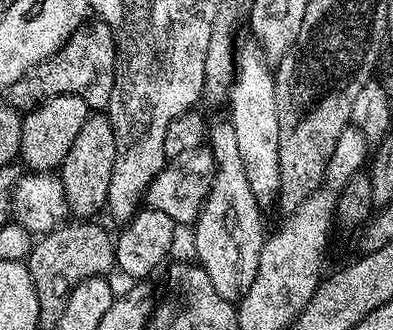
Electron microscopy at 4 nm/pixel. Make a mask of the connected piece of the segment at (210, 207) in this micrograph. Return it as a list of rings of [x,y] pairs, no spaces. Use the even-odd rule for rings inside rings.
[[[231,120],[220,121],[213,129],[211,126],[206,141],[209,146],[212,144],[210,152],[214,172],[212,190],[200,209],[200,218],[194,222],[195,260],[203,265],[206,275],[210,275],[214,291],[218,291],[222,299],[236,303],[258,275],[258,263],[266,240],[264,221],[260,218],[262,210],[254,199],[254,191],[250,191],[250,183],[246,183],[246,171],[242,171],[242,159],[238,156],[238,139],[234,136]]]

